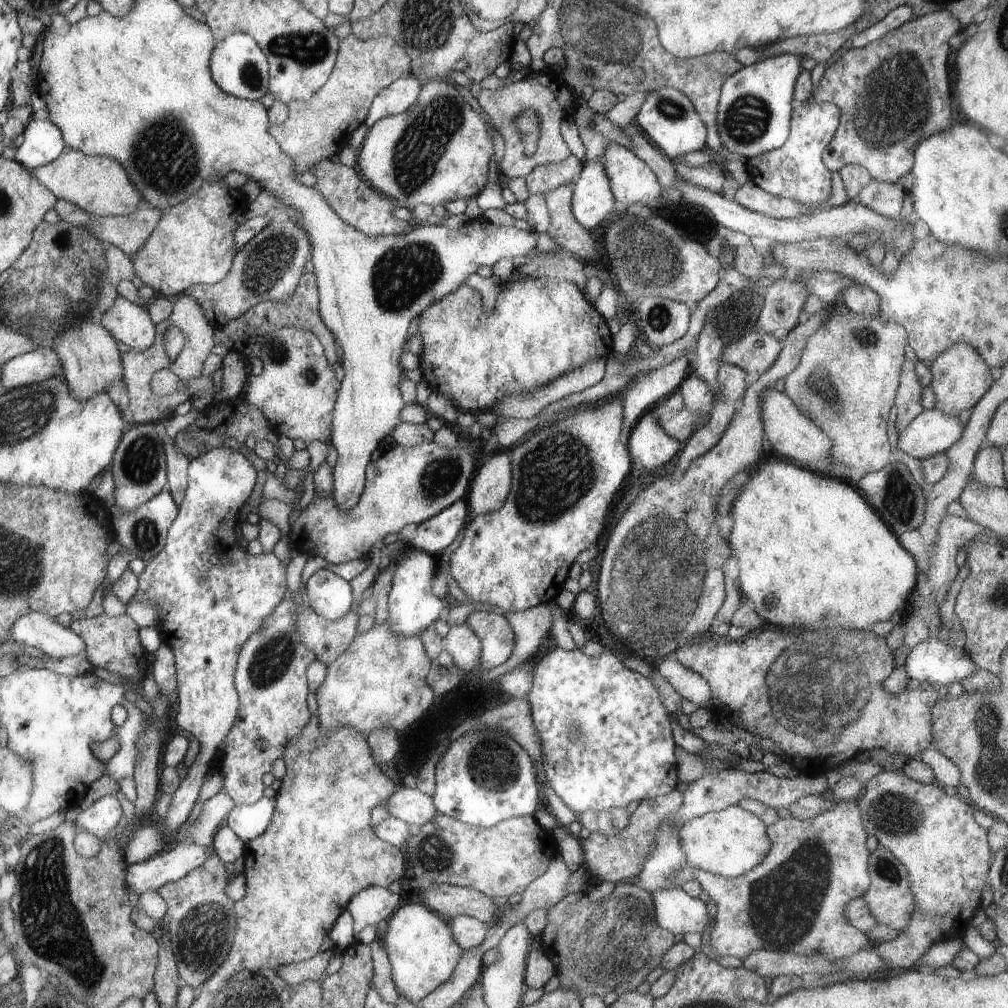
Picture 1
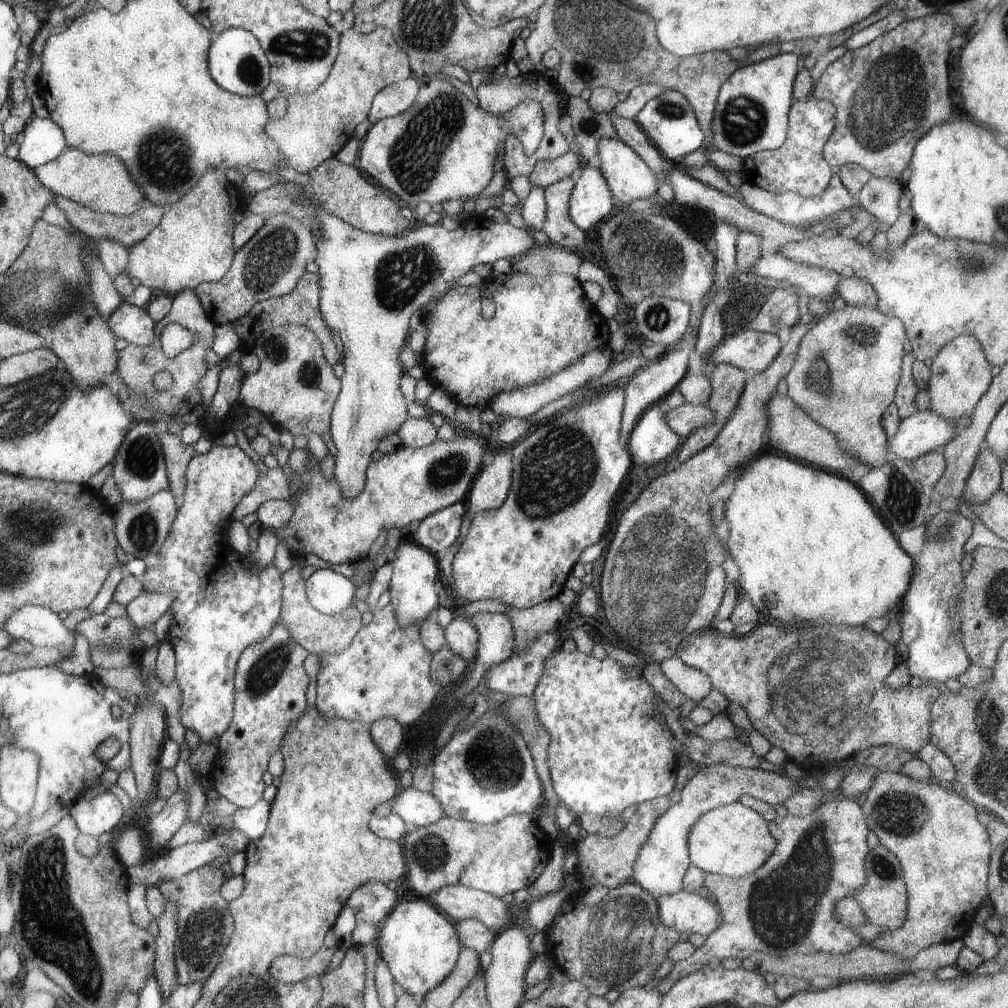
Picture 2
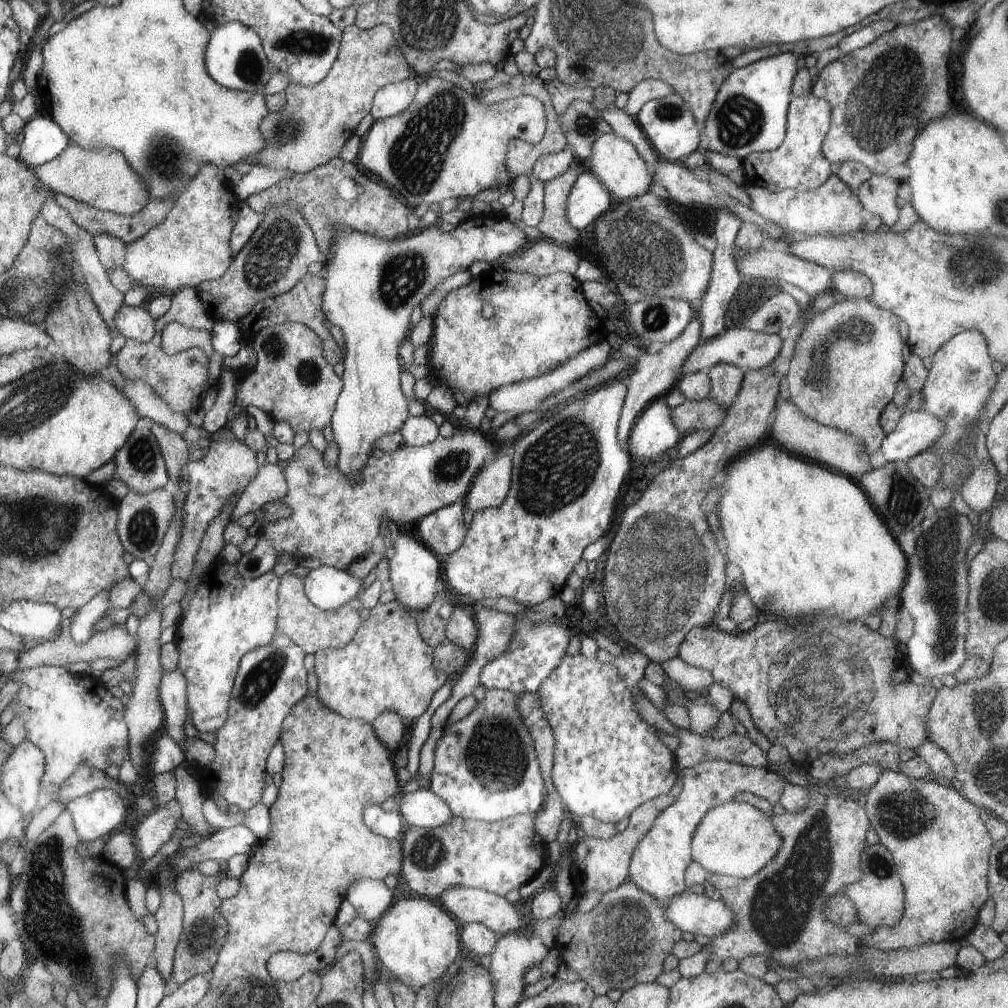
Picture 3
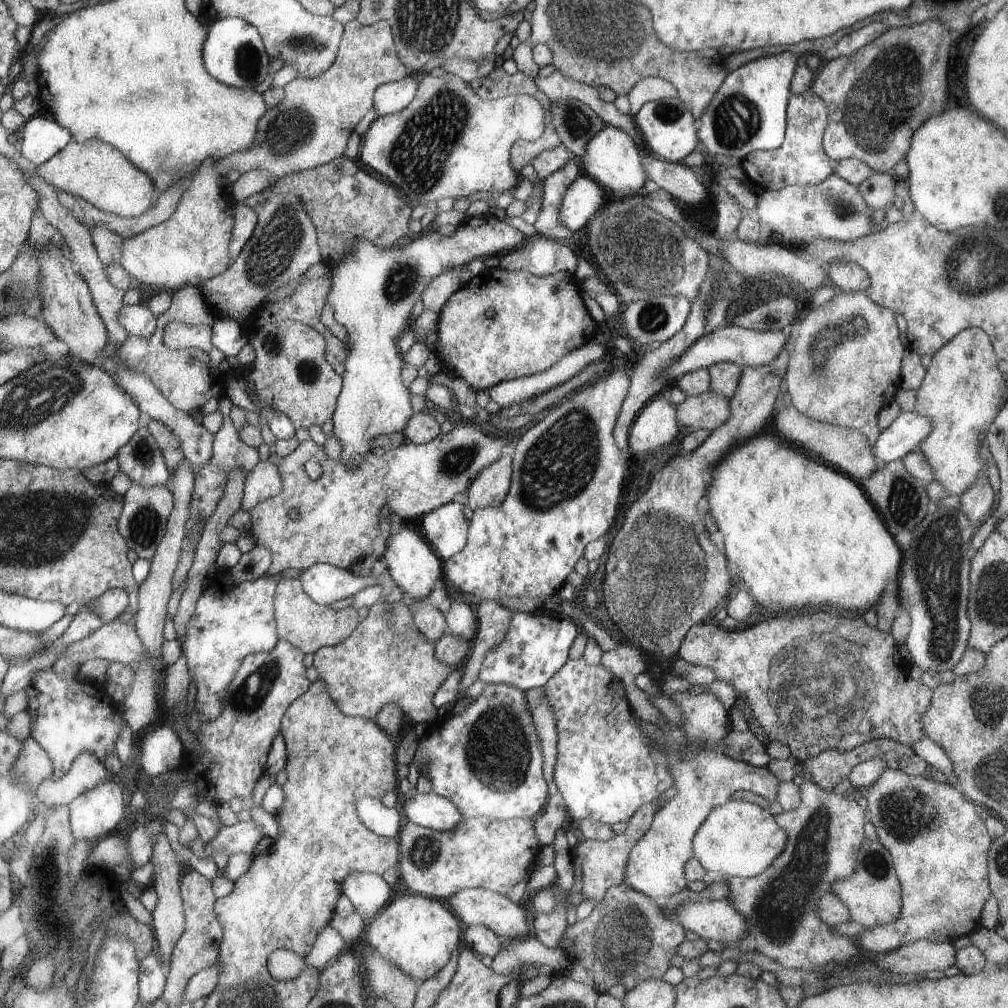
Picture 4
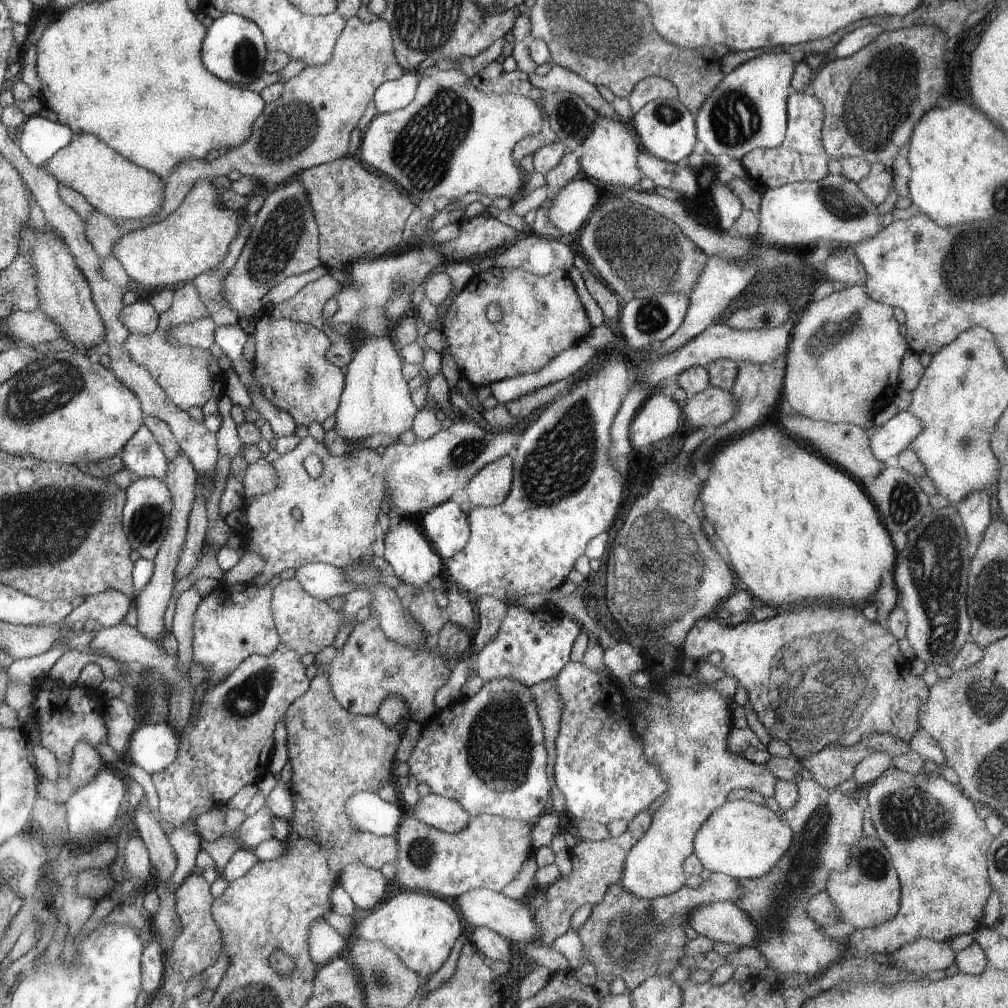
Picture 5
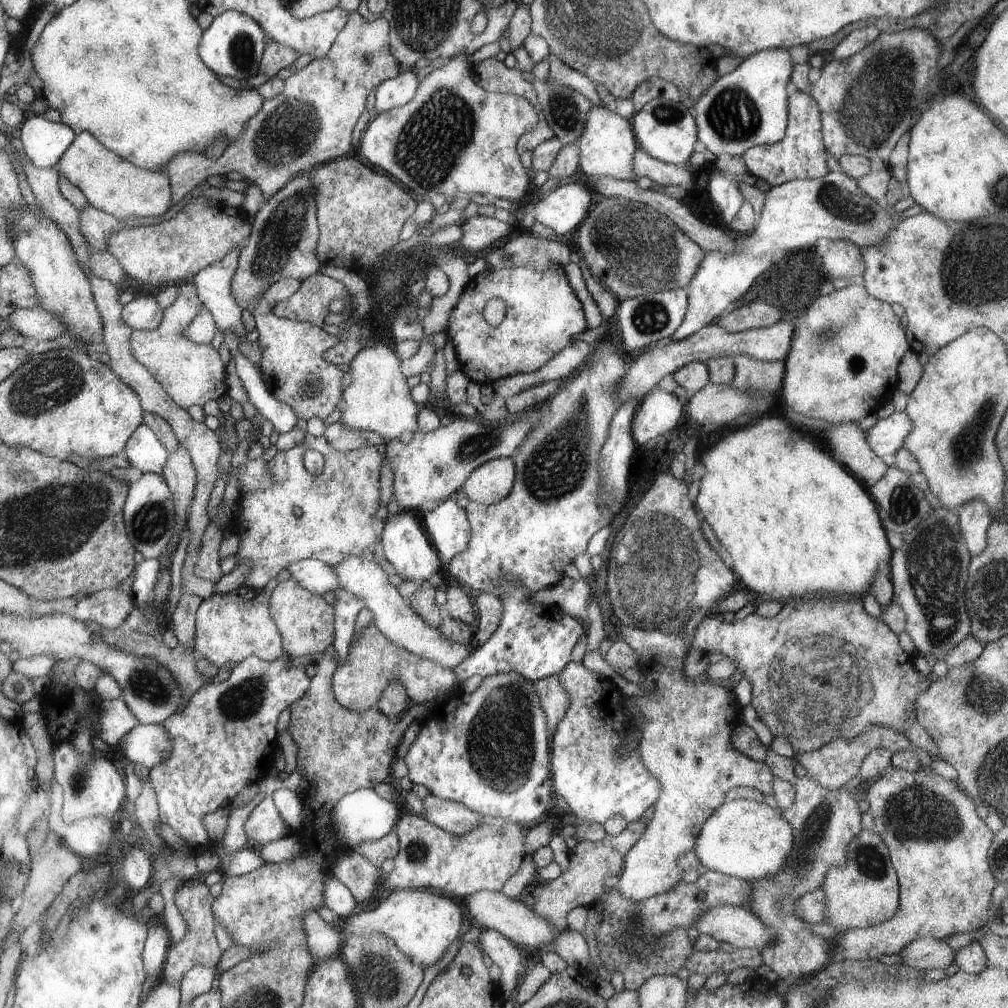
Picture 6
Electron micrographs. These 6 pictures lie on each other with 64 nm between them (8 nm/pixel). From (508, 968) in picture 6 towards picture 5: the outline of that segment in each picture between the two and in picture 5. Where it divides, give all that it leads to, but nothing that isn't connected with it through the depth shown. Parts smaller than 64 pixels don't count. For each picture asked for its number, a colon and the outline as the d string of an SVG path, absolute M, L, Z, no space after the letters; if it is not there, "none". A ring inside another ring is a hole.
5: M473 928L467 934L467 940L477 946L491 962L509 962L511 964L511 944L503 936L495 934L489 928Z

